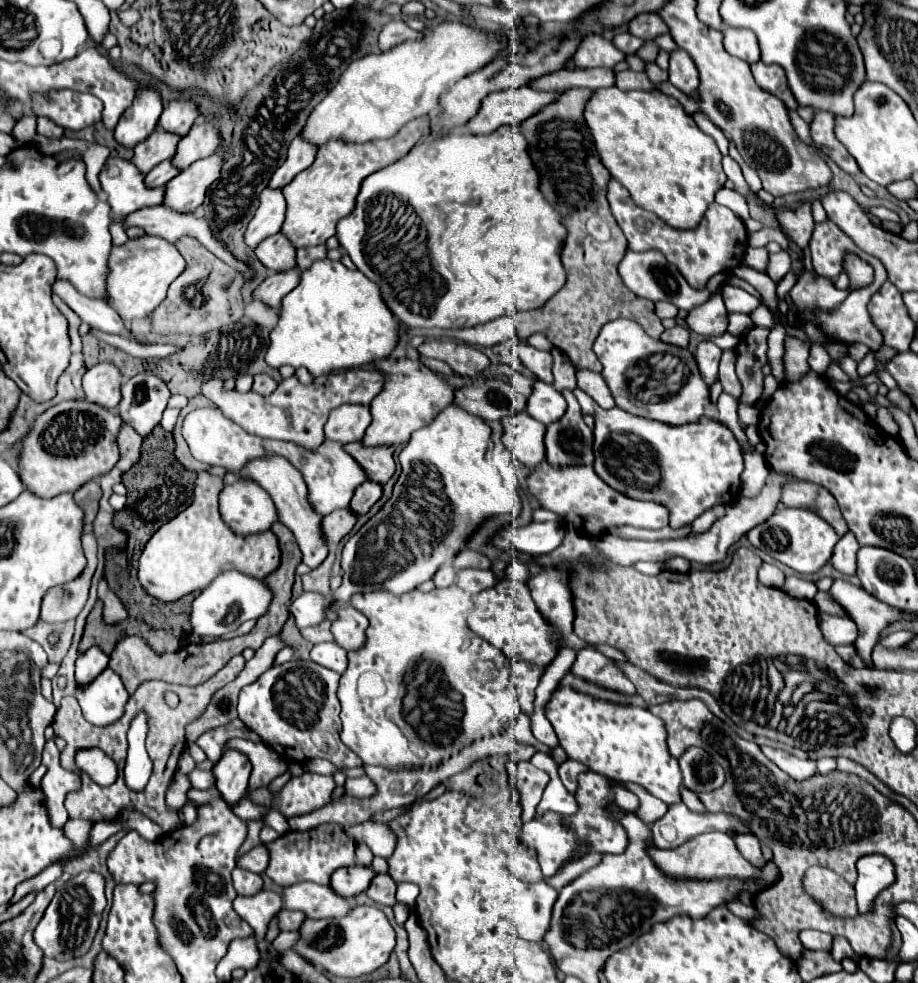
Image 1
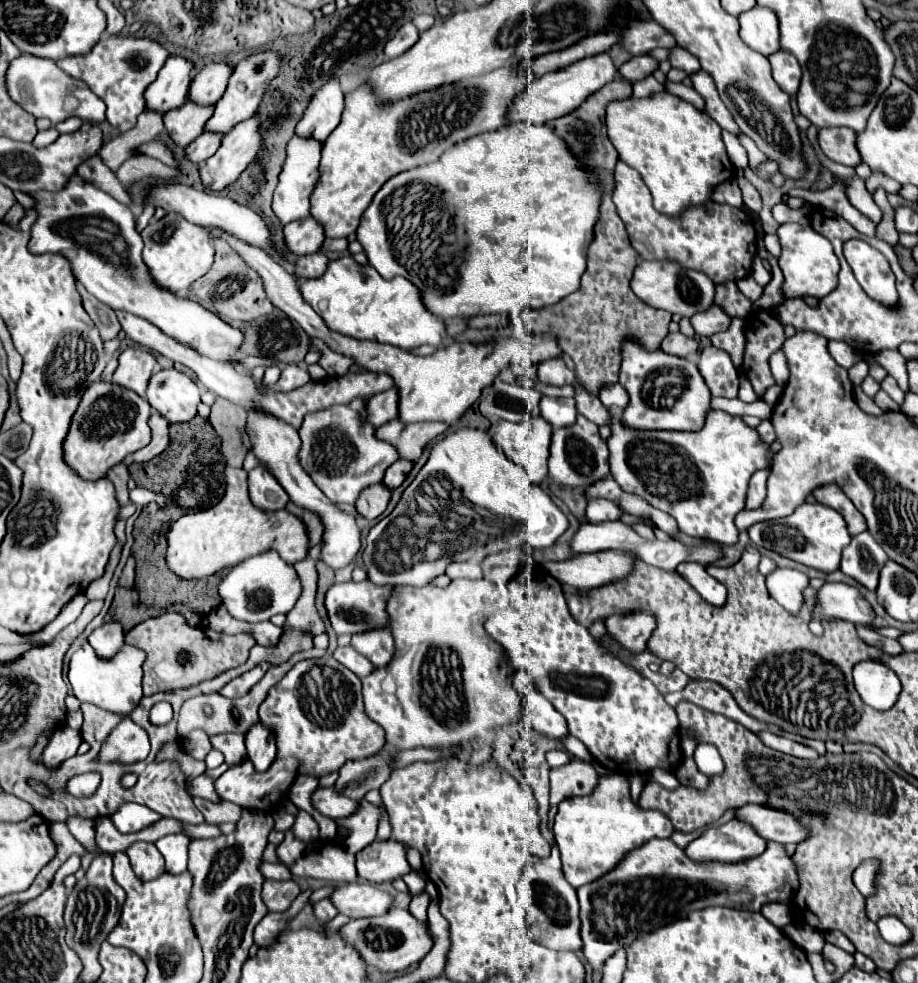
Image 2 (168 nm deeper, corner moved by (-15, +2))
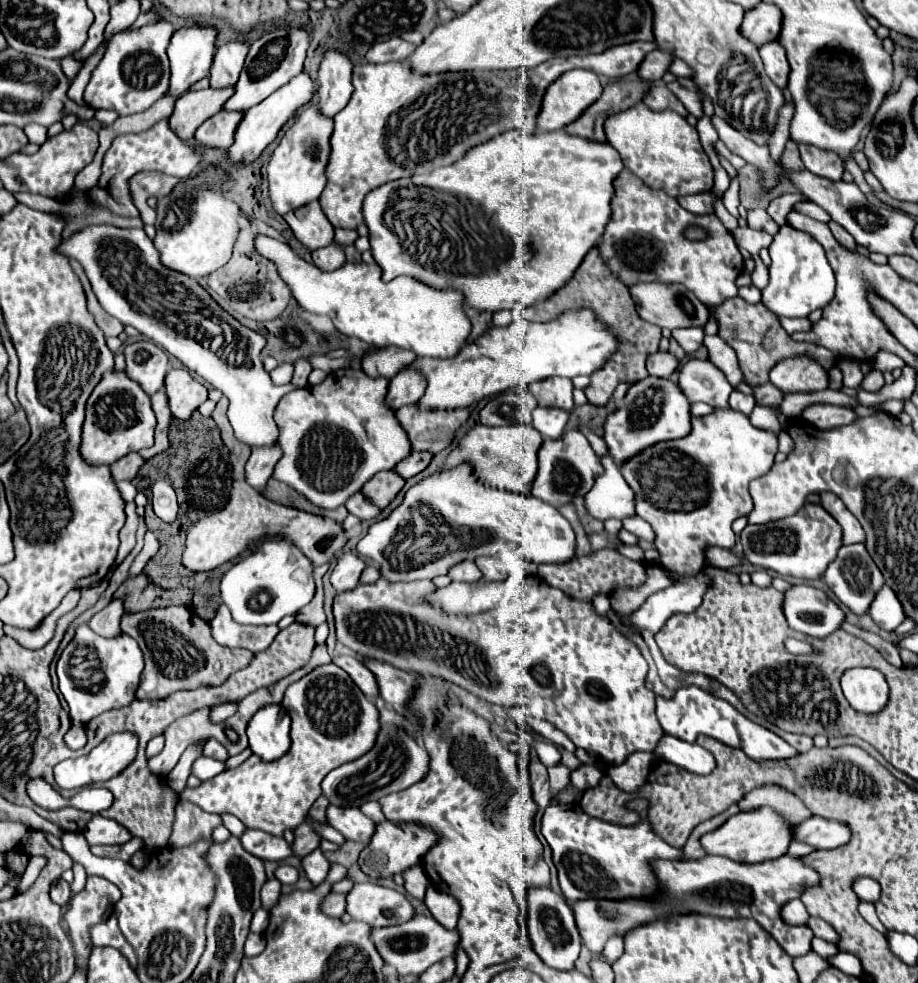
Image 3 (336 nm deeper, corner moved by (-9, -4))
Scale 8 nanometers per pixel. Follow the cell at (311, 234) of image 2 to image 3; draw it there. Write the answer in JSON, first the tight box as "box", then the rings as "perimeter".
{"box":[285,202,333,250],"perimeter":[[[309,202],[297,210],[285,214],[287,224],[291,226],[297,240],[309,250],[317,250],[321,246],[329,246],[333,242],[333,226],[321,210],[319,202]]]}

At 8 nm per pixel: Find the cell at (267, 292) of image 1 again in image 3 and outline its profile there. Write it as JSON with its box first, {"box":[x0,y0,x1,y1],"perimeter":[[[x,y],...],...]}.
{"box":[313,242,345,270],"perimeter":[[[337,242],[319,248],[313,252],[313,262],[321,268],[321,270],[337,270],[345,264],[345,248]]]}

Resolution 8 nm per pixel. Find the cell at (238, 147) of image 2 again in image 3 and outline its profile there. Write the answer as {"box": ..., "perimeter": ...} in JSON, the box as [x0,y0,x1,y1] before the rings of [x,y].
{"box":[229,72,317,162],"perimeter":[[[301,72],[289,84],[285,84],[283,88],[273,92],[269,98],[265,98],[263,102],[259,102],[257,106],[253,106],[245,112],[243,122],[237,128],[237,138],[235,138],[233,146],[229,148],[229,158],[235,162],[253,162],[277,138],[279,130],[297,114],[297,110],[315,100],[317,100],[317,84],[307,72]]]}

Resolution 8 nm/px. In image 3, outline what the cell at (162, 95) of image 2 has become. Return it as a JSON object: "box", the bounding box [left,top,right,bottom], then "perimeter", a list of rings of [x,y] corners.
{"box":[167,26,219,96],"perimeter":[[[187,26],[175,30],[167,48],[171,60],[171,88],[169,94],[181,96],[191,84],[209,74],[215,40],[219,30],[215,26]]]}

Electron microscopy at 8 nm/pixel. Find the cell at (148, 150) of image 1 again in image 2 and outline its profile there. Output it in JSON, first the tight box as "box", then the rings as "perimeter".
{"box":[163,100,213,148],"perimeter":[[[187,100],[183,108],[177,108],[175,112],[167,112],[167,116],[163,116],[163,124],[169,138],[177,146],[185,148],[199,134],[203,134],[203,124],[211,118],[211,114],[213,114],[213,108],[203,108]]]}

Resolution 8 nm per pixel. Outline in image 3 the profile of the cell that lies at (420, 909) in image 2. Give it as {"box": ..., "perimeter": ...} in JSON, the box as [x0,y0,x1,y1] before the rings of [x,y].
{"box":[403,864,429,898],"perimeter":[[[417,864],[417,866],[411,866],[403,872],[403,878],[405,878],[405,890],[415,896],[415,898],[423,898],[425,896],[425,890],[429,886],[429,878],[427,874],[423,872],[423,868]]]}

